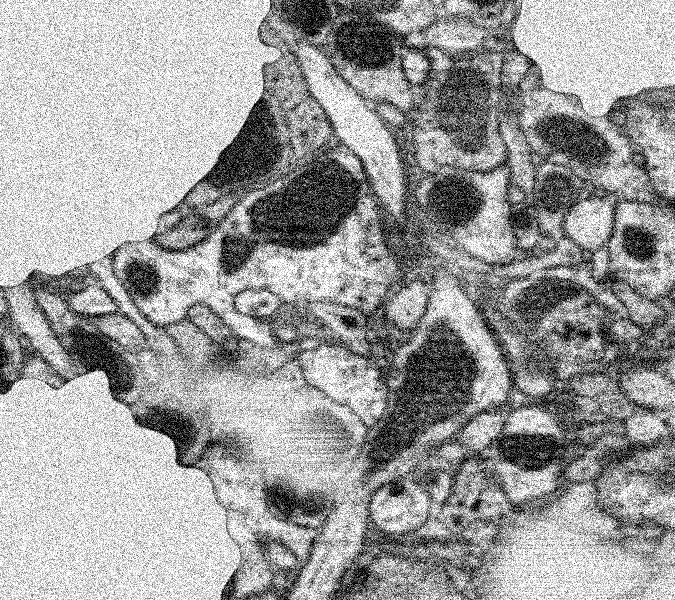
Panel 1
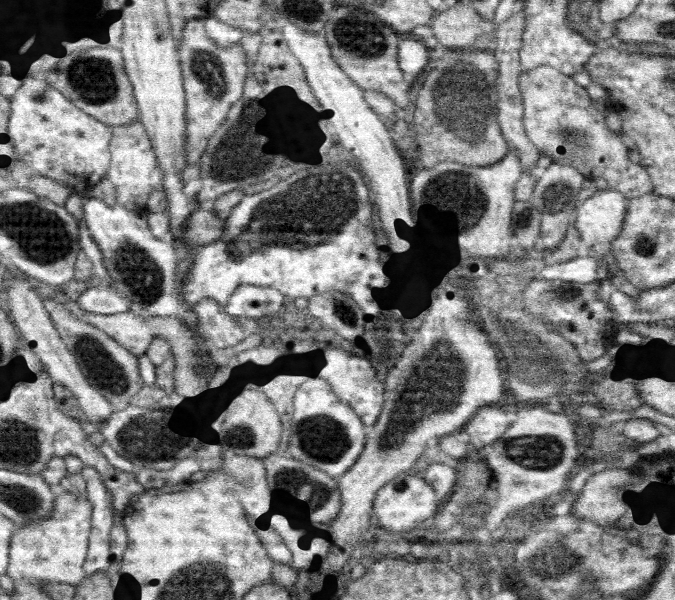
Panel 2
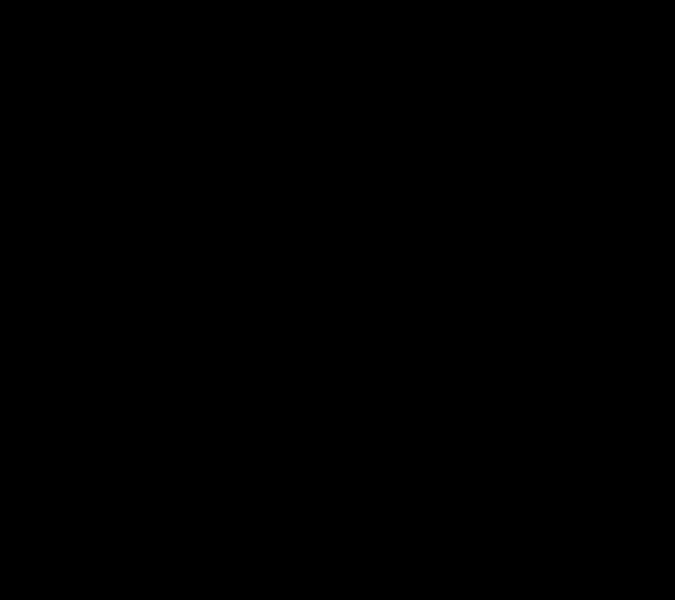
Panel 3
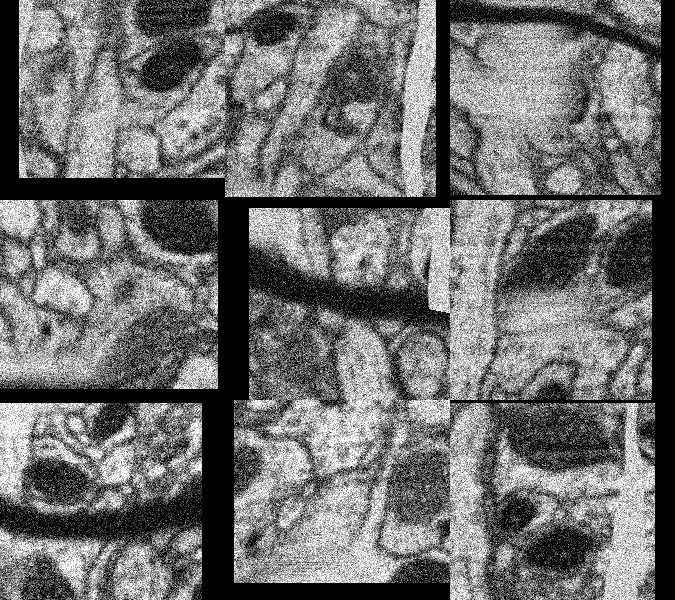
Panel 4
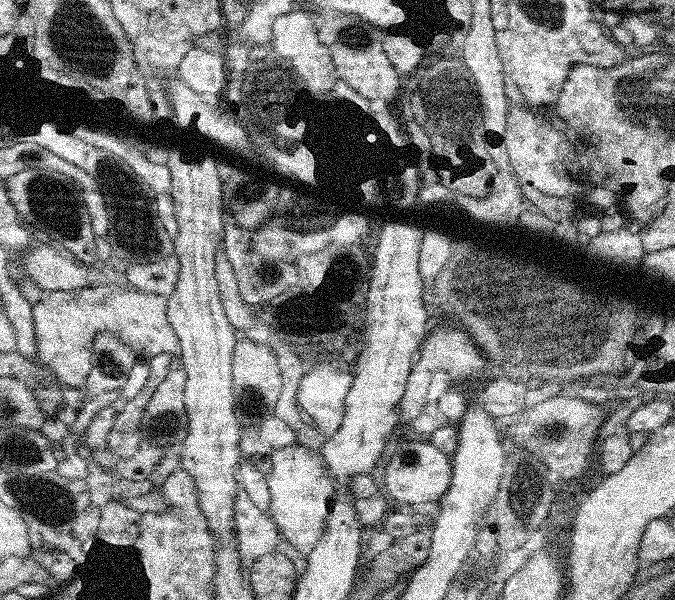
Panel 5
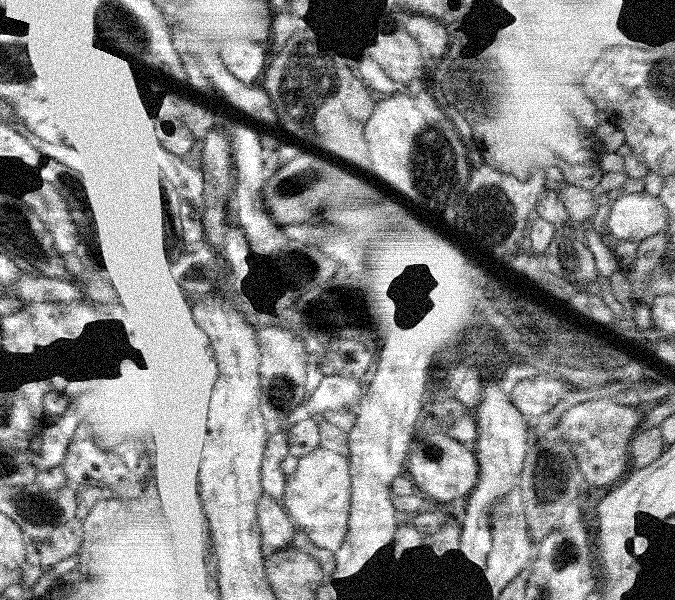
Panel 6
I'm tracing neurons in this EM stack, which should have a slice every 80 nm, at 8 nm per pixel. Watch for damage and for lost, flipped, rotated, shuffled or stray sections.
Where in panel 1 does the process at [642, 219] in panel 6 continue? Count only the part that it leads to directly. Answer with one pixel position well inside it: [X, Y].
[589, 223]

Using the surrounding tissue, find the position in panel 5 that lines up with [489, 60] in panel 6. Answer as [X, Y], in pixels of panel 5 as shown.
[461, 71]

